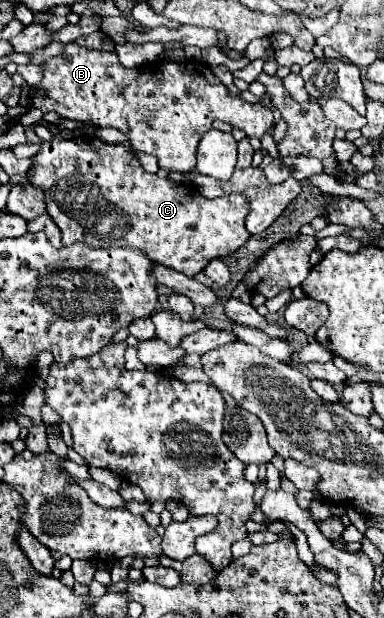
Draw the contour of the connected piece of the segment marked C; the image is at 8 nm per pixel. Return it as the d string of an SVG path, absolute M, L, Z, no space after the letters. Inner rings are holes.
M83 136L77 140L55 138L53 142L43 142L41 150L35 154L29 174L31 184L45 192L47 214L61 228L65 246L79 242L89 248L135 246L145 250L153 262L183 272L185 276L195 276L211 260L239 250L249 238L249 232L245 230L249 202L241 194L207 200L189 182L175 184L169 178L145 172L135 150L127 150L123 144L105 144L97 136Z

